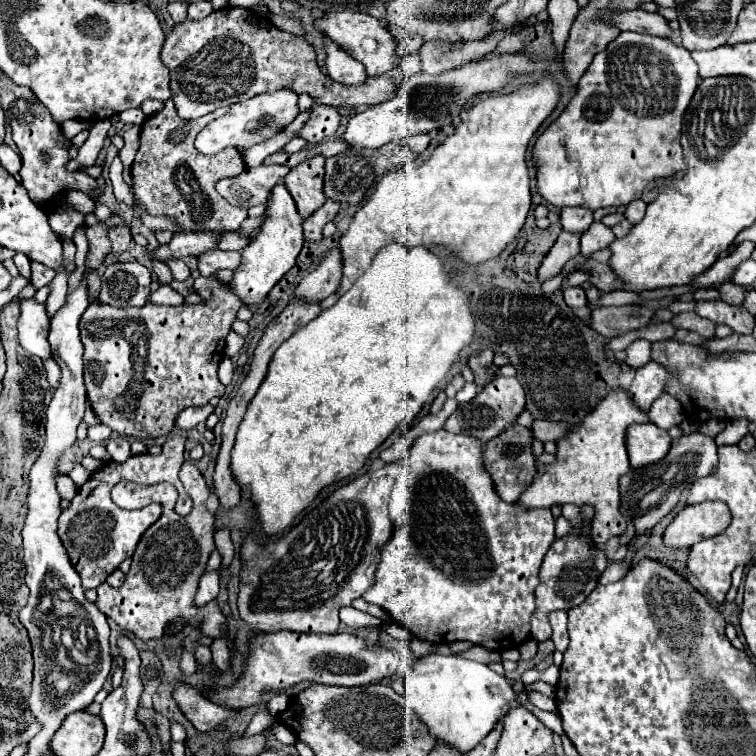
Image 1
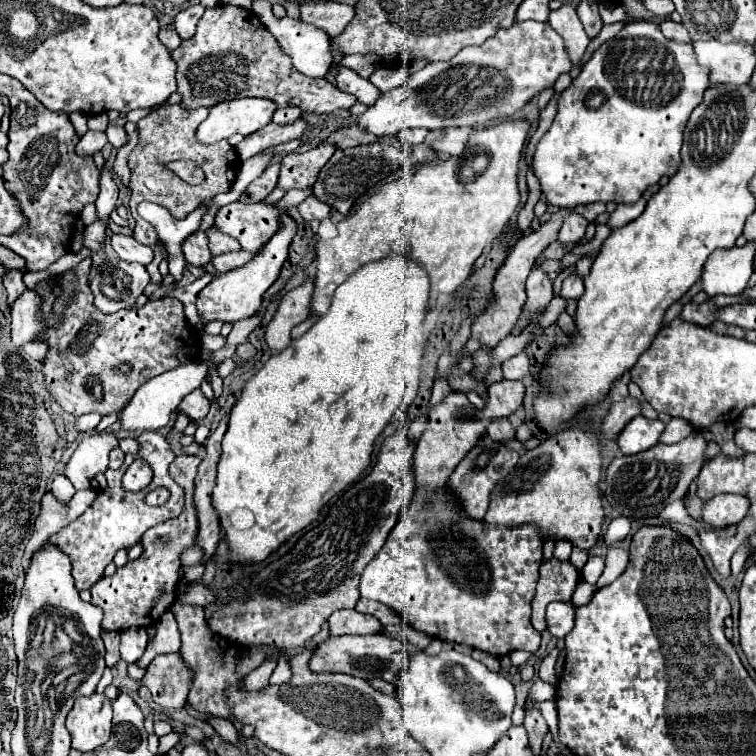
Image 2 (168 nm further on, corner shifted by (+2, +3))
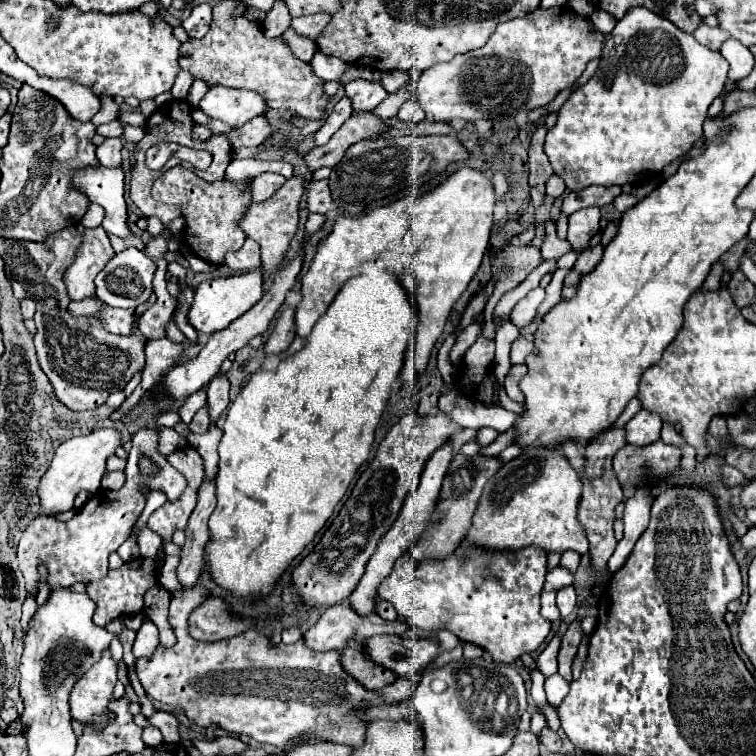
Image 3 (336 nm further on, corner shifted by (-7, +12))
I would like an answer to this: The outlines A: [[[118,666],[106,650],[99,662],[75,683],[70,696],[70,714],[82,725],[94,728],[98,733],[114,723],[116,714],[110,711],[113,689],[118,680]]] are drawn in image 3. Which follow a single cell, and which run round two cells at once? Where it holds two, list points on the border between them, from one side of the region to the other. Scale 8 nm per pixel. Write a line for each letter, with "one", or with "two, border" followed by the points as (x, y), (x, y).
A: one

